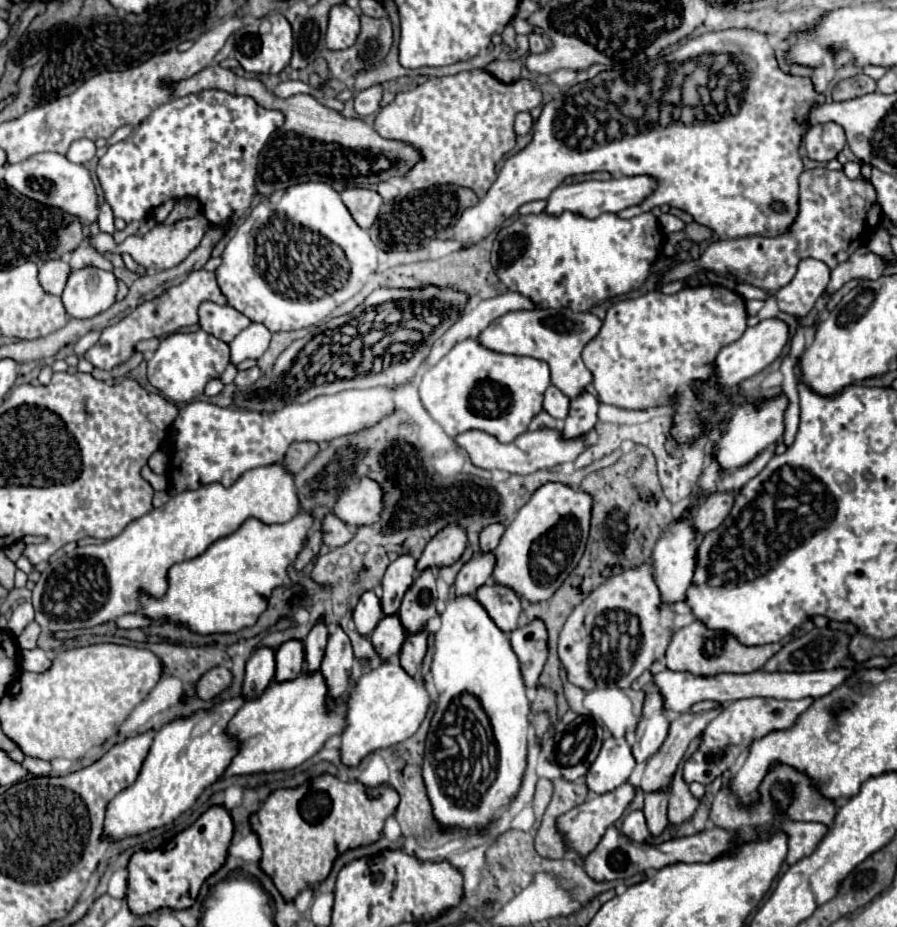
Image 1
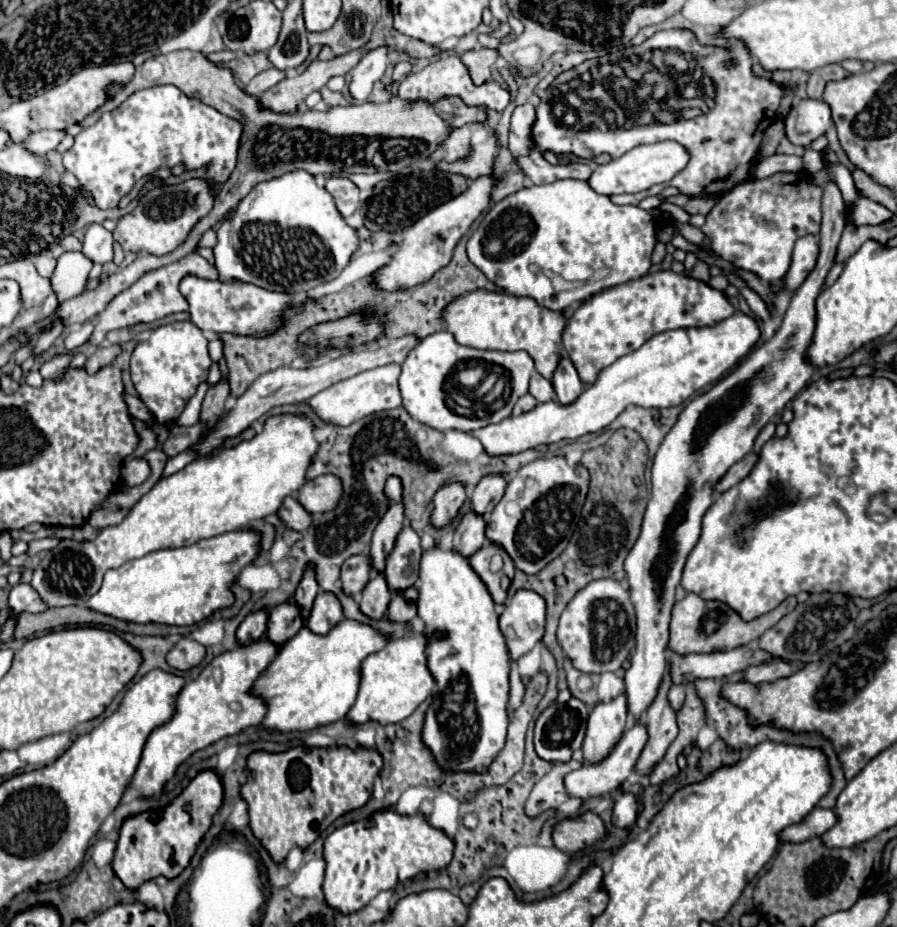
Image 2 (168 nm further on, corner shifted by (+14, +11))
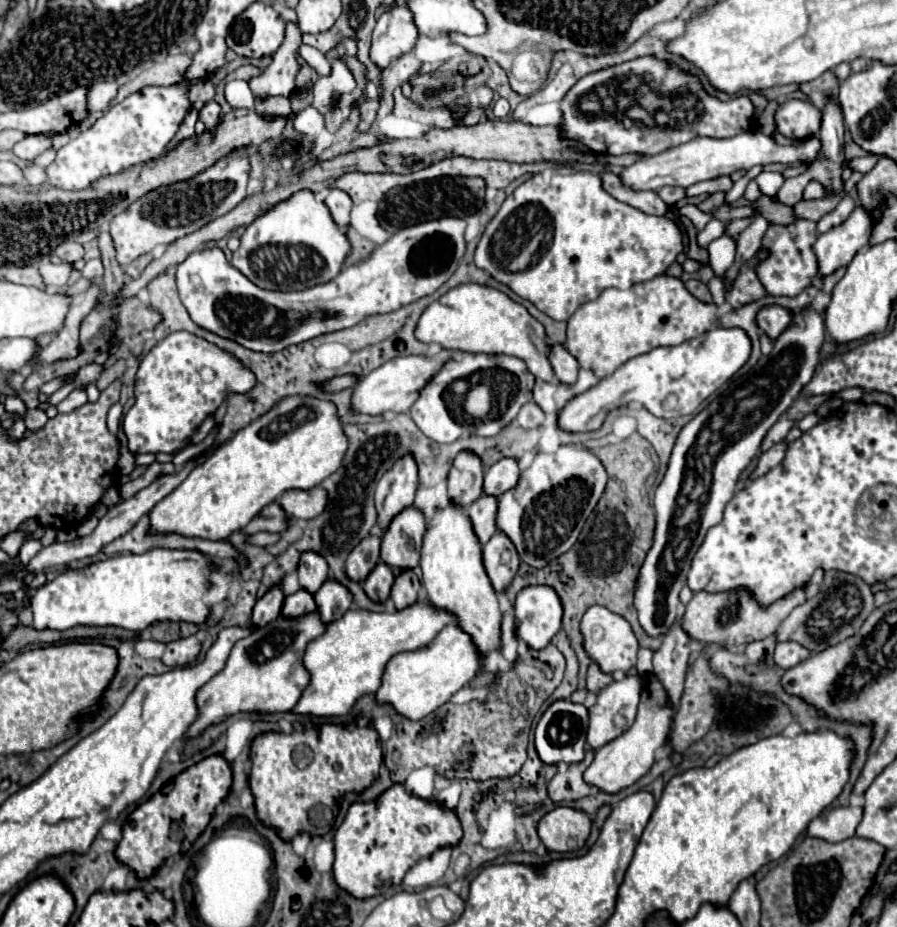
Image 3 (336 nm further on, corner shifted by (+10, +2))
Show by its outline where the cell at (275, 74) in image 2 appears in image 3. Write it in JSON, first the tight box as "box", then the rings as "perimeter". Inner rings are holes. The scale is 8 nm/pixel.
{"box":[224,79,254,109],"perimeter":[[[240,79],[228,81],[224,87],[224,97],[232,109],[252,109],[254,107],[254,97],[246,81],[240,81]]]}

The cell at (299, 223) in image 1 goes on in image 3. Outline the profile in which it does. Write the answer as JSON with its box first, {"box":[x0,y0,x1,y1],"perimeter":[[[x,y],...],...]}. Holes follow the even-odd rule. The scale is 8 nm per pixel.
{"box":[232,189,350,291],"perimeter":[[[304,189],[246,227],[238,251],[232,253],[232,265],[262,289],[300,291],[332,281],[348,253],[350,243],[332,221],[328,207]]]}

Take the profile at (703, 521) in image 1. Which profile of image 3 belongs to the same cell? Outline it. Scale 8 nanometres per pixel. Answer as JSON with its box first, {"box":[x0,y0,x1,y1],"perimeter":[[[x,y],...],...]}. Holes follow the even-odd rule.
{"box":[750,441,788,479],"perimeter":[[[782,441],[778,445],[774,445],[772,449],[768,449],[766,453],[762,453],[760,461],[758,461],[758,469],[754,469],[754,473],[752,473],[750,479],[756,479],[756,477],[768,473],[770,469],[774,469],[776,465],[780,465],[782,459],[784,459],[784,455],[786,455],[786,449],[788,449],[788,443]]]}

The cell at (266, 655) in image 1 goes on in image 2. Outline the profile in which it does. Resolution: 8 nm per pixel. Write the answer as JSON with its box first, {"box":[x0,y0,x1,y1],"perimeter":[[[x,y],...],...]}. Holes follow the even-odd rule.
{"box":[236,612,268,644],"perimeter":[[[268,612],[250,614],[236,630],[238,644],[252,644],[252,640],[260,640],[260,636],[266,634],[266,622],[268,622]]]}

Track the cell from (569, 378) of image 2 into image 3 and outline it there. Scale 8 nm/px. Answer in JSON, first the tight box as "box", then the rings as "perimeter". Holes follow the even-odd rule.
{"box":[548,345,578,385],"perimeter":[[[552,345],[548,351],[548,359],[550,359],[550,365],[552,365],[558,381],[562,381],[566,385],[576,383],[578,361],[568,353],[568,349],[564,345]]]}

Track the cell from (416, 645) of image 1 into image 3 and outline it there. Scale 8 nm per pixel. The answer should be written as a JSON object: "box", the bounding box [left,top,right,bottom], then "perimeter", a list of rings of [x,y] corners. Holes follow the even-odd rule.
{"box":[390,569,420,609],"perimeter":[[[404,569],[396,575],[392,591],[390,591],[390,599],[394,601],[396,609],[404,609],[408,605],[412,605],[418,597],[418,589],[420,589],[420,579],[416,575],[414,569]]]}

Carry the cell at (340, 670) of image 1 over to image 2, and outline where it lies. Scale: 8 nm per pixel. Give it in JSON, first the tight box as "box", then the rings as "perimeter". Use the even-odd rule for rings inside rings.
{"box":[306,592,342,636],"perimeter":[[[322,592],[316,596],[316,602],[312,606],[312,612],[310,612],[310,618],[306,622],[306,626],[324,636],[328,634],[336,624],[340,624],[342,620],[342,606],[338,602],[338,598],[332,594],[332,592]]]}

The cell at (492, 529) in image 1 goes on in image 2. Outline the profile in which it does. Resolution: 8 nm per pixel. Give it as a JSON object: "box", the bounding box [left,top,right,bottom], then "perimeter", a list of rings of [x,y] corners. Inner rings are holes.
{"box":[472,474,506,516],"perimeter":[[[498,474],[484,476],[480,484],[474,488],[472,510],[480,512],[480,516],[484,516],[486,512],[492,512],[492,508],[500,502],[500,496],[504,496],[504,488],[506,488],[504,476],[498,476]]]}

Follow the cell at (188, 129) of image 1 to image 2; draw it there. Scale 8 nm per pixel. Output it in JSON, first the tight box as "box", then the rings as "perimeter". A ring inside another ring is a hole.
{"box":[64,86,244,210],"perimeter":[[[154,86],[132,94],[120,108],[116,108],[114,112],[106,112],[94,126],[80,132],[74,146],[64,152],[64,166],[94,196],[96,206],[102,210],[116,208],[118,202],[136,186],[140,178],[160,168],[174,168],[178,164],[184,164],[184,170],[204,168],[204,180],[208,182],[210,192],[216,194],[236,166],[242,130],[244,126],[238,120],[224,116],[216,108],[206,106],[196,98],[188,98],[176,86]]]}

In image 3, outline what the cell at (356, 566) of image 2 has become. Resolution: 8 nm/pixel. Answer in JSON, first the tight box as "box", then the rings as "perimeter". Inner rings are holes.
{"box":[346,535,380,581],"perimeter":[[[368,535],[346,559],[346,573],[354,581],[364,581],[374,565],[380,561],[380,537]]]}

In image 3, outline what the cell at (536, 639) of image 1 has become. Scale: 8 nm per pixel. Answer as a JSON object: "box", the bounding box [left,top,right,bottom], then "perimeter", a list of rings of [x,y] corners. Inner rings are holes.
{"box":[514,585,562,649],"perimeter":[[[548,585],[524,587],[514,603],[516,633],[532,649],[544,649],[562,627],[562,603]]]}

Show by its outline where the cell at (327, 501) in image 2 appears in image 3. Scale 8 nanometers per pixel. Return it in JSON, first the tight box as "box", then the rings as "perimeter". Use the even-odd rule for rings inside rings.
{"box":[278,487,328,519],"perimeter":[[[312,487],[308,491],[290,489],[278,499],[278,505],[284,509],[286,515],[296,519],[314,519],[326,507],[328,495],[322,487]]]}

